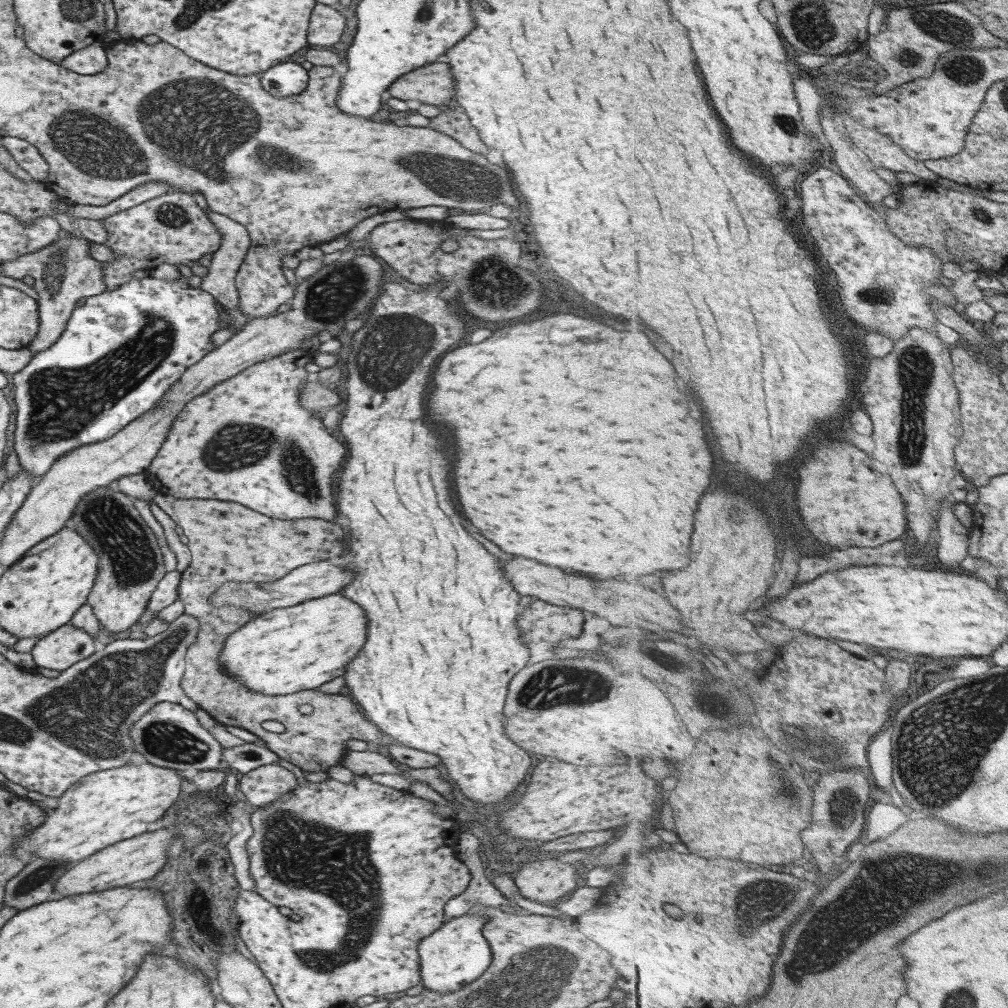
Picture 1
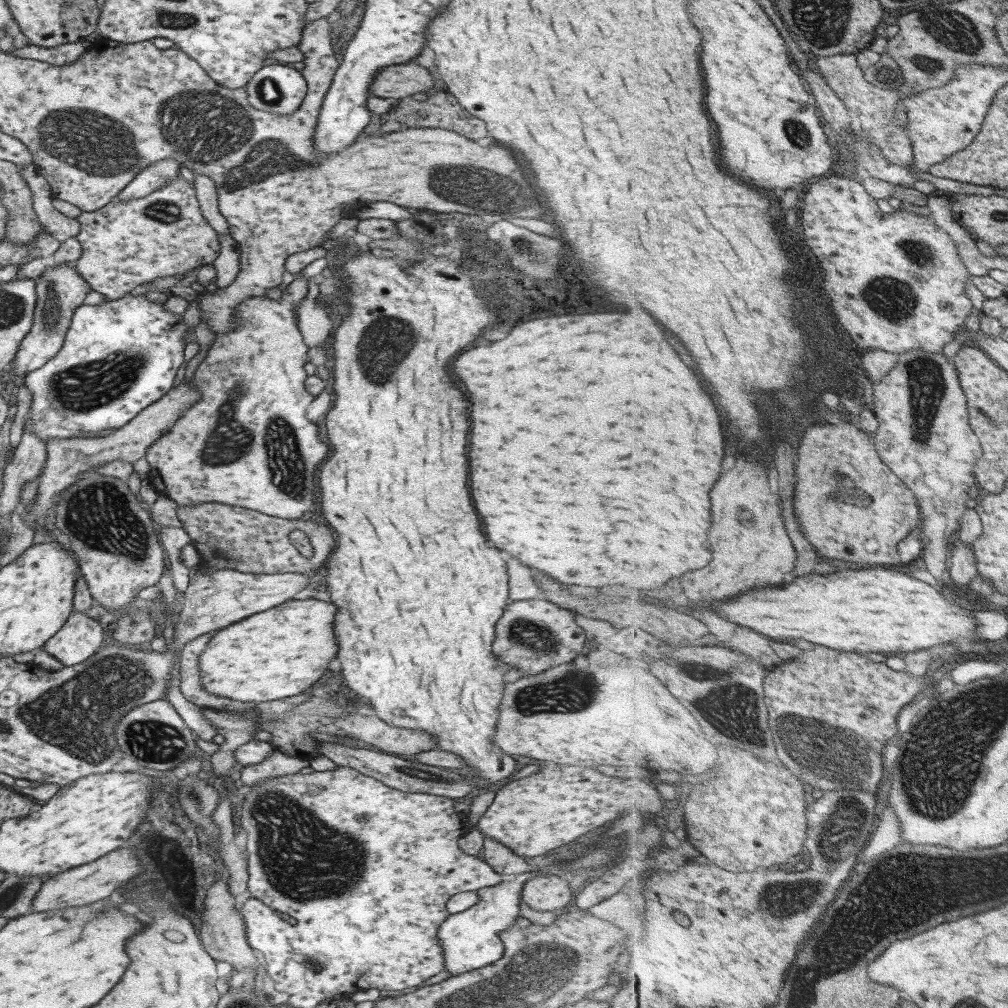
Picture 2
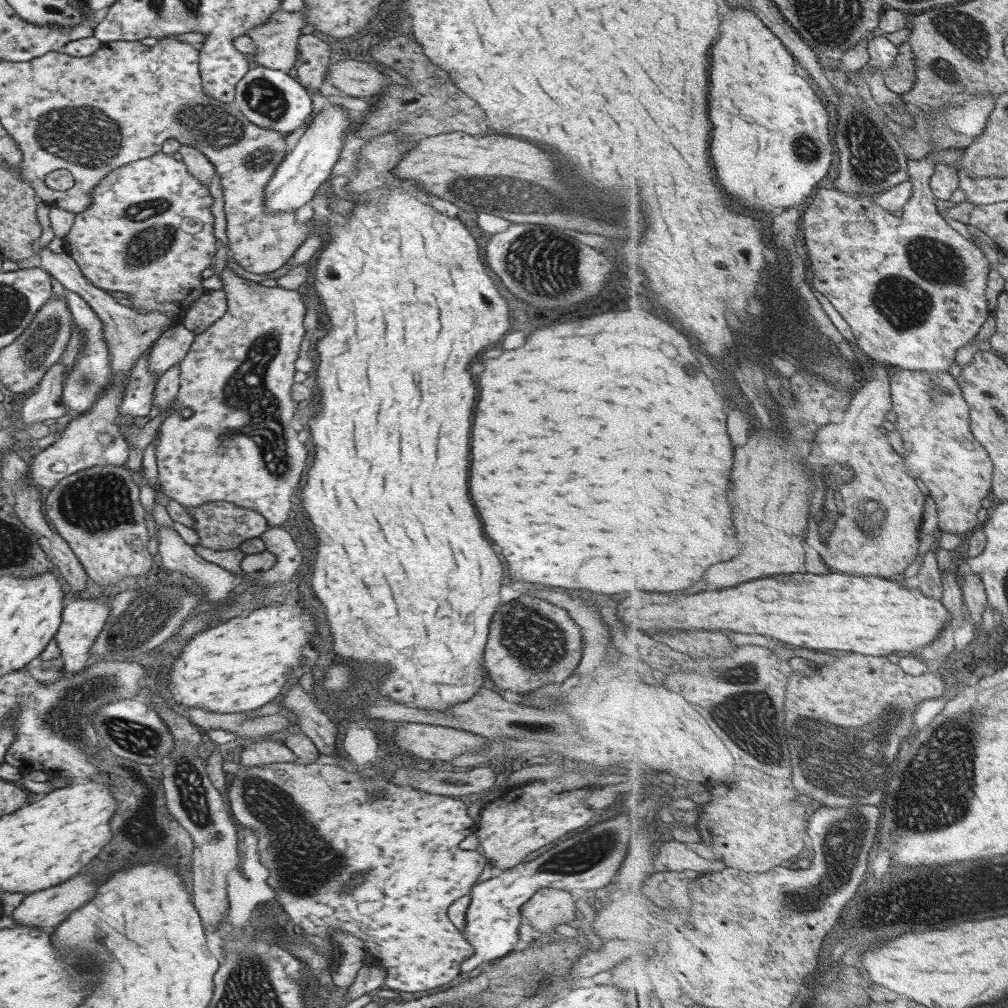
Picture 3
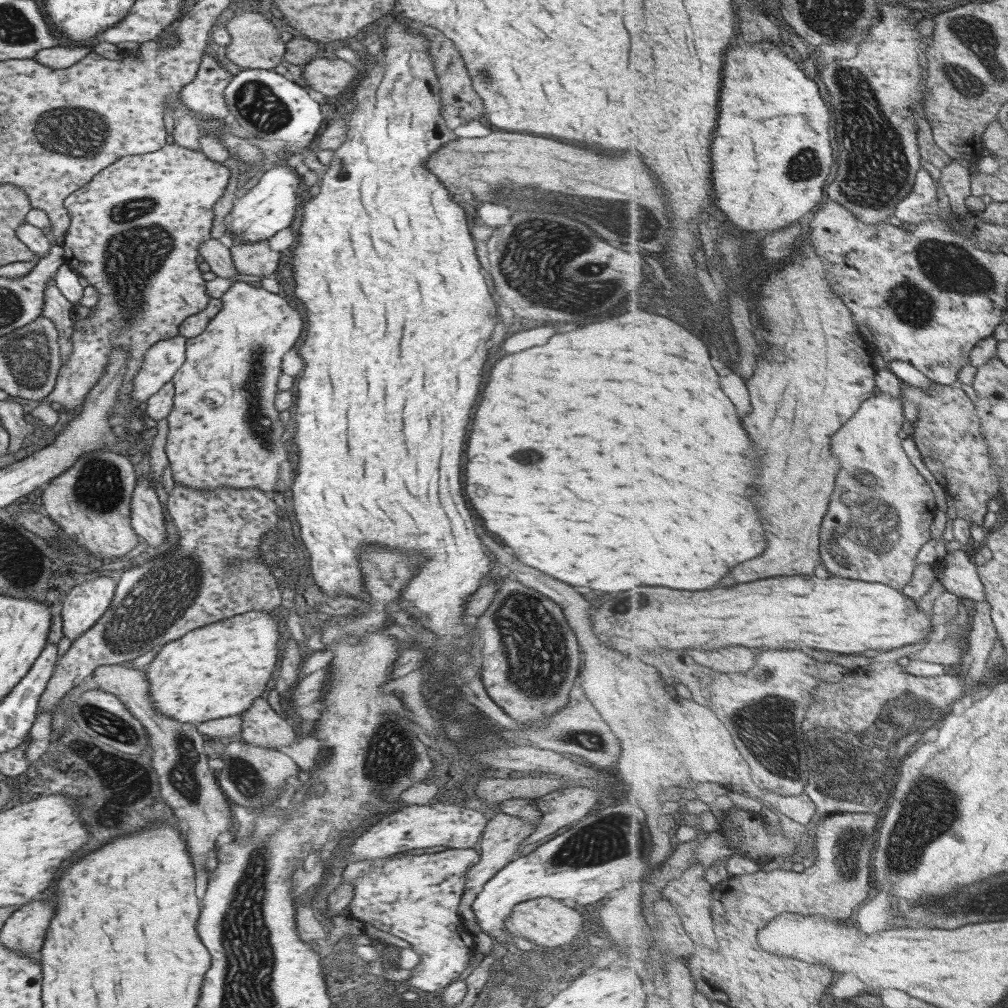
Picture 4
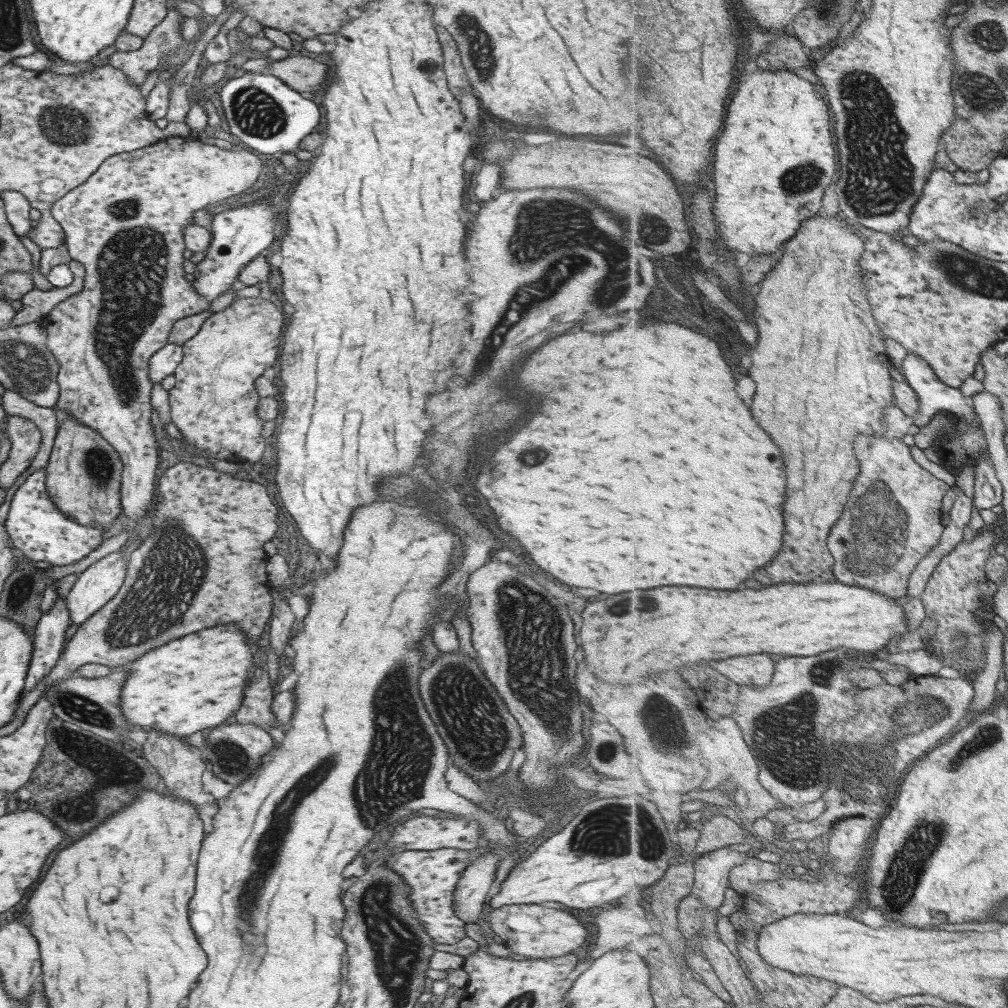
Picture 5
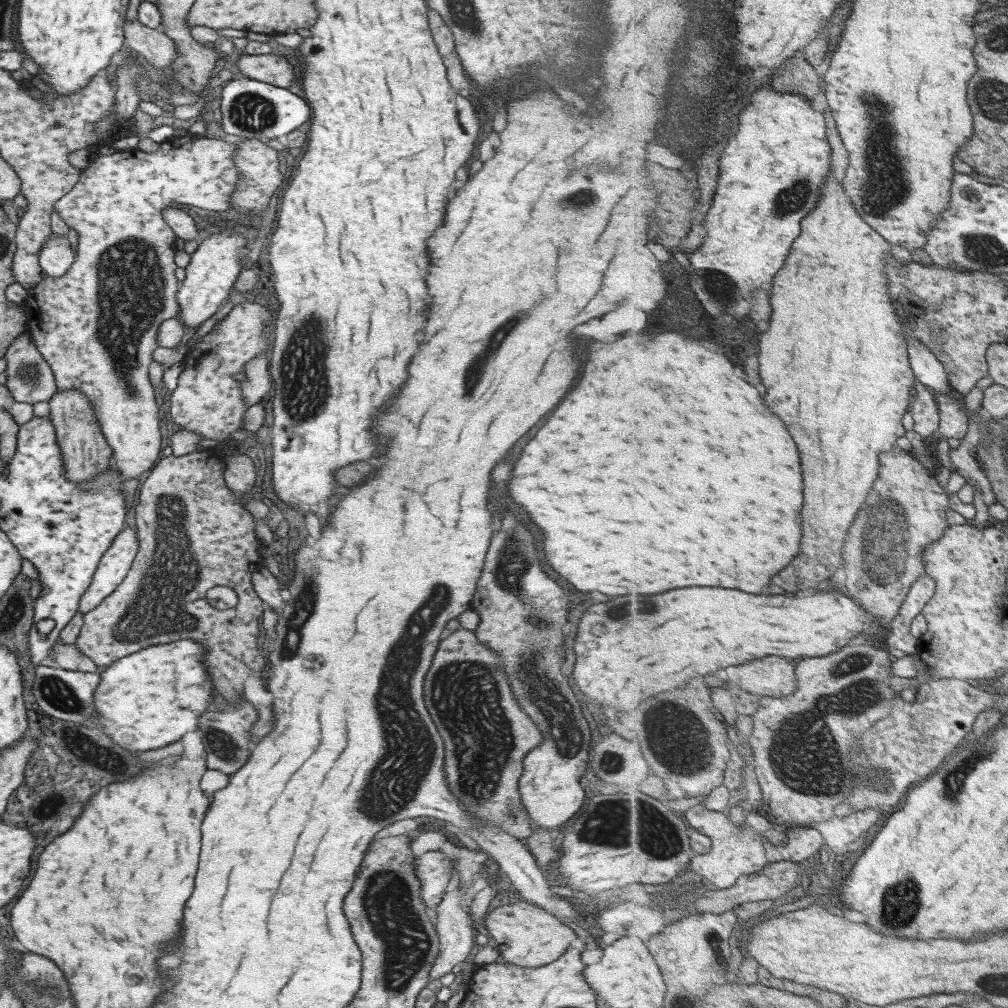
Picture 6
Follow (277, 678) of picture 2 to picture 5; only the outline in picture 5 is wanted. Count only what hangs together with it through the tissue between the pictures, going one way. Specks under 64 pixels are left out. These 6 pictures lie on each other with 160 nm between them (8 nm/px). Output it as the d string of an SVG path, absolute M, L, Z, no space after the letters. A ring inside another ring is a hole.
M219 624L171 640L126 665L126 677L121 683L120 711L131 728L139 731L160 730L173 736L189 736L221 725L233 715L243 700L243 682L251 668L255 646L245 642L234 624Z

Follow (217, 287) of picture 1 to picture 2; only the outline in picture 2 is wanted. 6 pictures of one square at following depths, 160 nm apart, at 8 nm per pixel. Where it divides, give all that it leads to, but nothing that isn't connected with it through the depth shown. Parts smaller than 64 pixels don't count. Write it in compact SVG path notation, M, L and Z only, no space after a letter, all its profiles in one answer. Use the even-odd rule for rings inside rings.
M193 174L194 195L200 214L217 234L228 234L228 223L218 211L218 194L213 180L203 174Z

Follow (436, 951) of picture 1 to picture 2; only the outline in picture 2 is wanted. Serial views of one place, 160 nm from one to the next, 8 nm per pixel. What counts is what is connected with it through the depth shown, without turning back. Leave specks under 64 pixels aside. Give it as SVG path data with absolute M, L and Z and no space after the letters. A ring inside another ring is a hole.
M531 871L505 877L493 886L477 889L479 900L471 908L457 914L449 914L437 929L438 943L442 946L444 970L455 976L483 968L500 959L504 944L498 934L514 924L519 914L523 883L544 874L546 873L542 871Z

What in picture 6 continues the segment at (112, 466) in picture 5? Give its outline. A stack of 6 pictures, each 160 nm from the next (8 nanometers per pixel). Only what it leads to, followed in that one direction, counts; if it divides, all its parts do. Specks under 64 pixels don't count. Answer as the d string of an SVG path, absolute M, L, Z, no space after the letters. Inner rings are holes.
M78 390L55 391L48 400L48 418L52 424L54 438L62 454L64 475L72 483L84 483L87 479L98 477L100 472L111 467L112 449L106 443L99 424L97 424L91 403Z

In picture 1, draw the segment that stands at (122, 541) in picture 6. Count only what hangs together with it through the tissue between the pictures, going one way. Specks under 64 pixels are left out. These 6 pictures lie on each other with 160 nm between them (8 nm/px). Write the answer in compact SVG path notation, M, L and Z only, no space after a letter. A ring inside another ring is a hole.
M67 623L37 639L29 654L37 669L61 672L94 654L93 640L89 633Z

